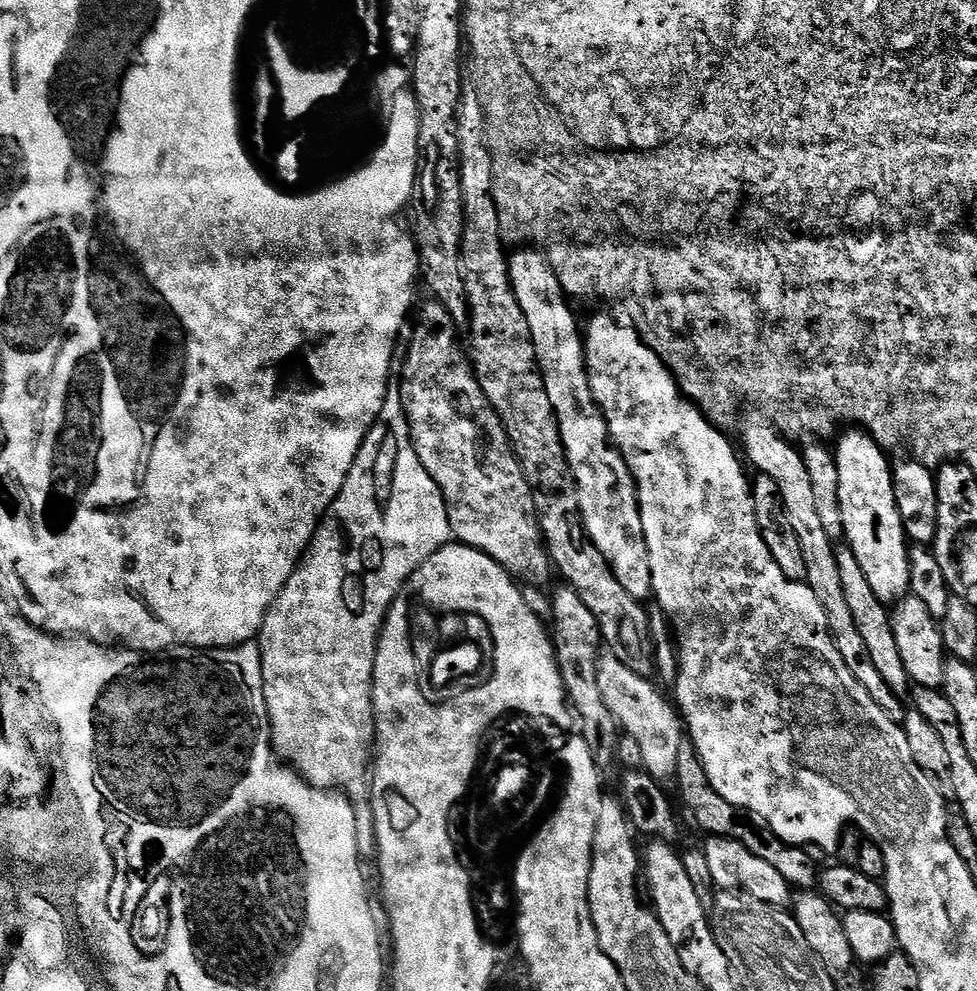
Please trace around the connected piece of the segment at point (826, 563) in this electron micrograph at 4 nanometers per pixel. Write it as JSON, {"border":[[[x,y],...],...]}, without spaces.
{"border":[[[833,549],[829,553],[803,553],[806,561],[806,583],[813,590],[826,612],[828,628],[832,632],[832,638],[836,643],[836,648],[842,654],[843,661],[856,676],[868,693],[874,698],[878,705],[882,706],[885,713],[893,718],[900,718],[905,715],[905,708],[902,708],[902,700],[889,688],[885,680],[881,678],[876,666],[870,658],[870,654],[858,632],[854,622],[852,611],[846,602],[842,582],[840,582],[840,572],[838,570],[836,551]]]}

